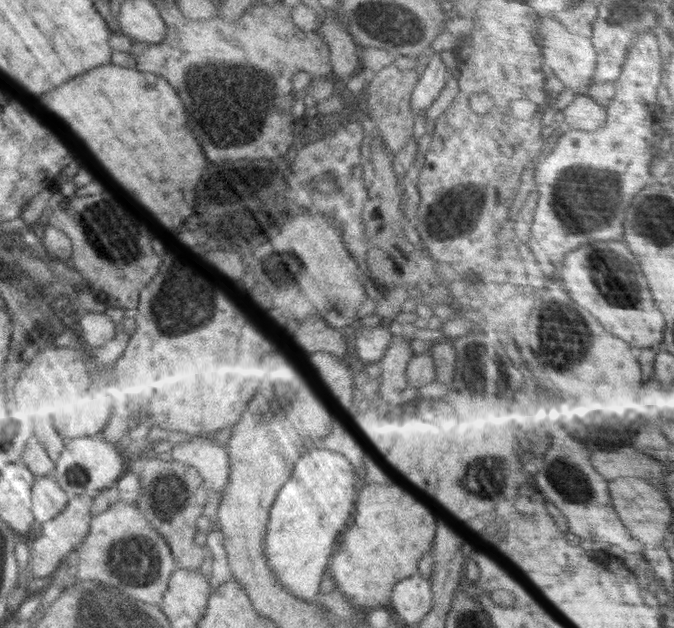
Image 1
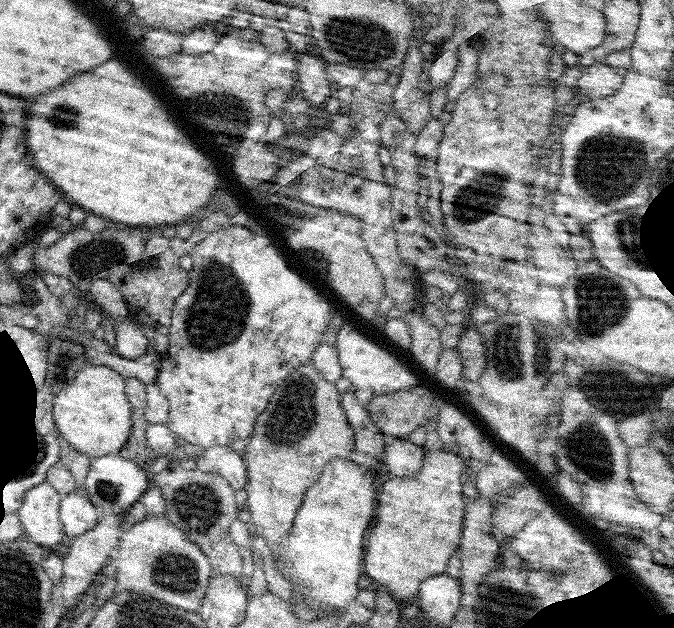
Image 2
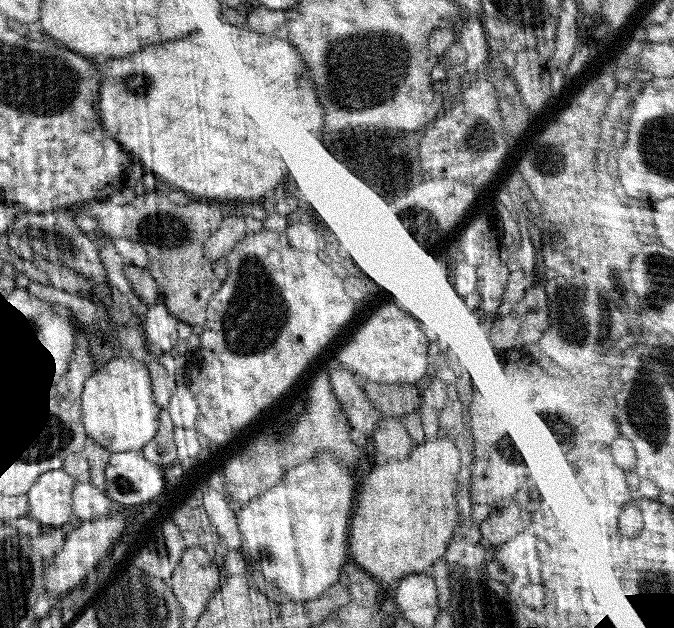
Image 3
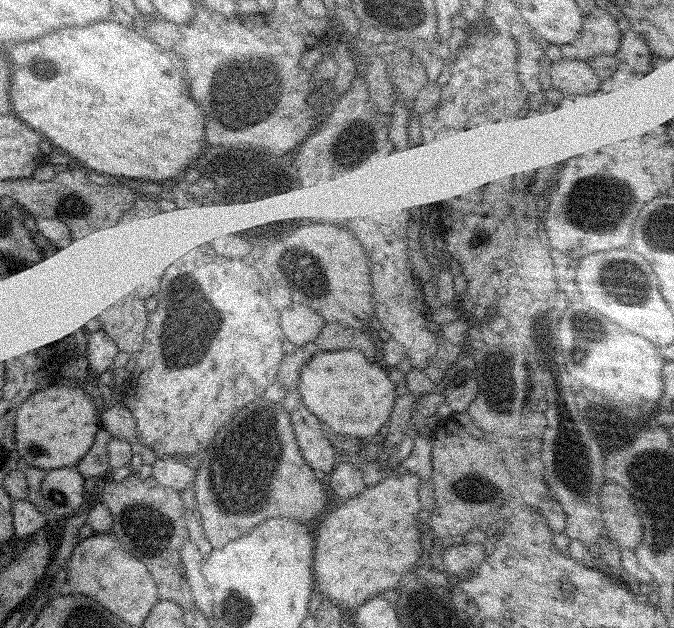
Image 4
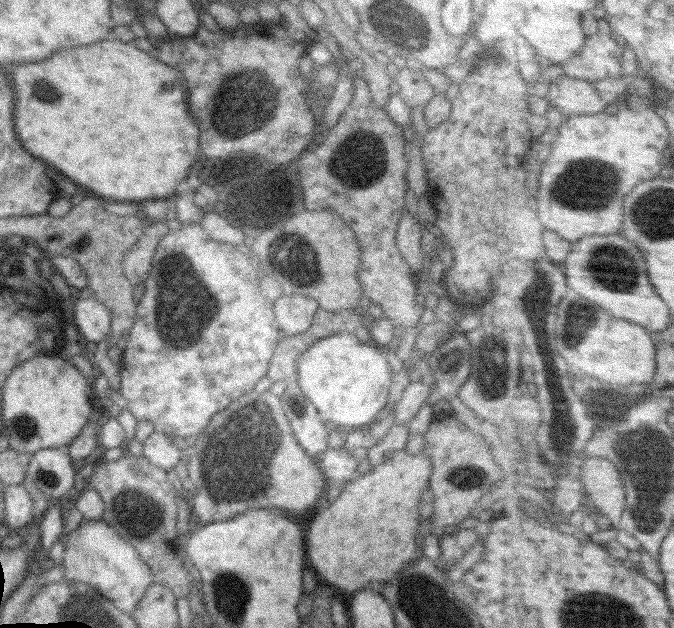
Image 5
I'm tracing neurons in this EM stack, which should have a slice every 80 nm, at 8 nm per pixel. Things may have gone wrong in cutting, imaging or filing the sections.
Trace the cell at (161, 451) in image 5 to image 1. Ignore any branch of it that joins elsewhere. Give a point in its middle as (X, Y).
(200, 453)

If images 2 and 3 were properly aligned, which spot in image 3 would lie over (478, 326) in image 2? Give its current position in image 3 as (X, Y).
(546, 282)

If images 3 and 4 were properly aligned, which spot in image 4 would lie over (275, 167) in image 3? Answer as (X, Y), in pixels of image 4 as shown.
(189, 157)

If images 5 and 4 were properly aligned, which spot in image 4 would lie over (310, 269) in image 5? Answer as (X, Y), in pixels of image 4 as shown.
(315, 284)

